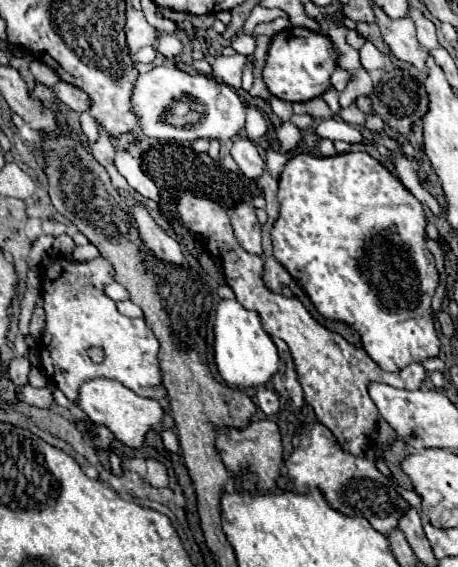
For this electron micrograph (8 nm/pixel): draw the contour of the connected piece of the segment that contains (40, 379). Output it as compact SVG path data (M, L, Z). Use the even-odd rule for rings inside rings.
M31 367L31 373L29 373L29 385L31 385L31 387L37 387L37 389L41 389L41 387L47 385L47 375L43 373L41 367Z

